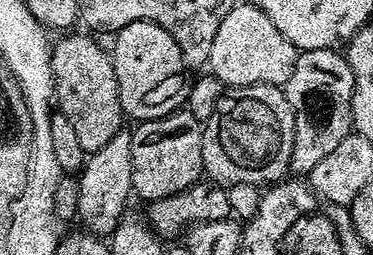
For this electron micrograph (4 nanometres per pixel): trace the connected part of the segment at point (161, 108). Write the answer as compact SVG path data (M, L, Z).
M137 21L117 30L115 37L112 60L123 114L129 120L131 117L131 122L141 123L183 108L192 81L189 76L186 78L188 66L174 36L156 23Z

